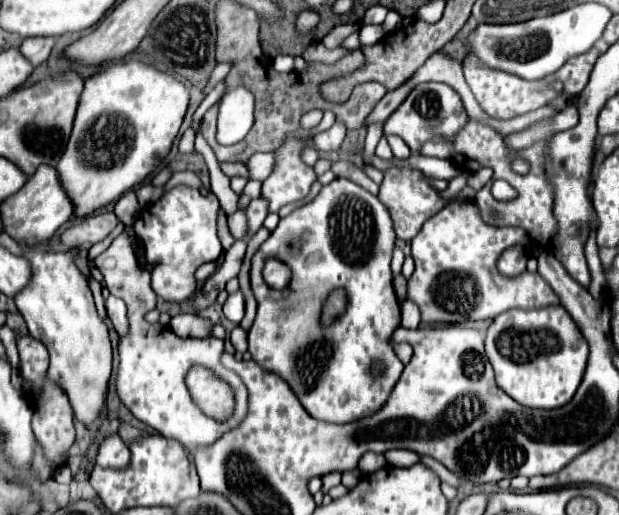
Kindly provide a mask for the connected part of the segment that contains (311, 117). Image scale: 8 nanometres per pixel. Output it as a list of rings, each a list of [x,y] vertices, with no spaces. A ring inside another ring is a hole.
[[[312,110],[302,116],[300,124],[302,128],[311,129],[317,126],[321,119],[321,112],[318,112],[318,110]]]

